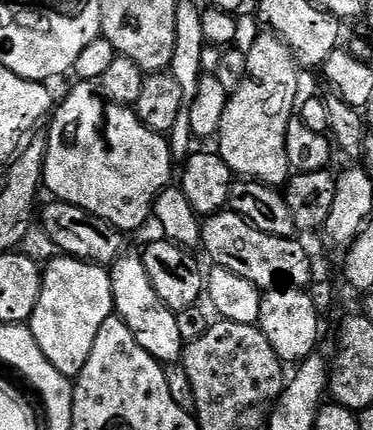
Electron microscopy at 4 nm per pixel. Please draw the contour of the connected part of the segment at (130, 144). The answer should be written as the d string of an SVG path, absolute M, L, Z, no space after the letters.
M78 81L70 89L70 94L66 98L61 98L60 104L55 108L52 116L49 118L50 138L44 141L44 152L46 154L46 162L42 168L42 180L44 182L45 192L50 192L51 198L63 201L69 205L80 207L84 211L88 211L92 215L96 215L100 219L104 219L110 225L114 225L117 229L129 231L129 229L138 229L147 220L152 217L154 201L163 189L171 184L170 181L170 161L172 162L172 154L170 152L170 142L163 134L152 131L140 118L133 108L129 105L121 105L116 101L110 100L101 88L93 81Z

